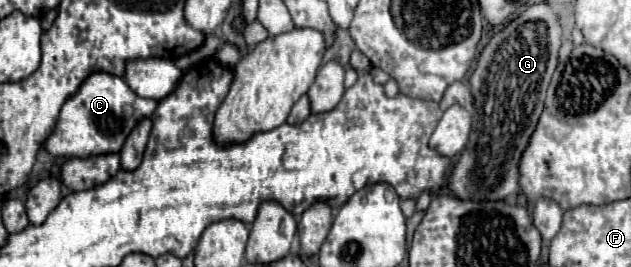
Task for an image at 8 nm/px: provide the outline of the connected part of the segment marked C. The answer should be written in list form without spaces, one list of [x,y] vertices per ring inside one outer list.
[[[102,70],[90,74],[86,82],[78,88],[78,94],[70,96],[60,110],[58,122],[42,144],[42,148],[52,156],[96,156],[96,154],[110,154],[120,152],[126,136],[130,130],[140,122],[140,118],[152,116],[156,110],[156,100],[140,98],[130,86],[124,82],[124,78],[118,78],[114,74],[106,74]]]

